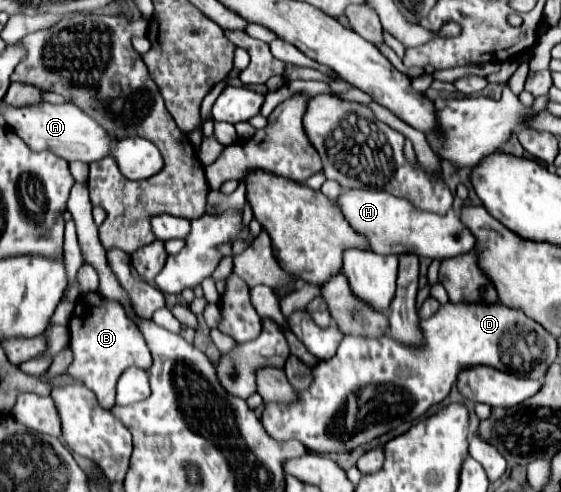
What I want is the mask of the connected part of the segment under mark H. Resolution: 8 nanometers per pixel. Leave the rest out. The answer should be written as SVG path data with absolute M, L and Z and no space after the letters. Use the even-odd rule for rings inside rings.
M356 188L342 192L336 198L336 204L342 216L348 220L348 224L360 236L366 236L370 250L378 254L414 252L418 256L430 256L430 258L452 258L470 252L474 246L474 236L458 220L458 214L454 210L450 210L446 216L438 216L432 212L416 210L408 200L390 196L388 192L372 192Z

